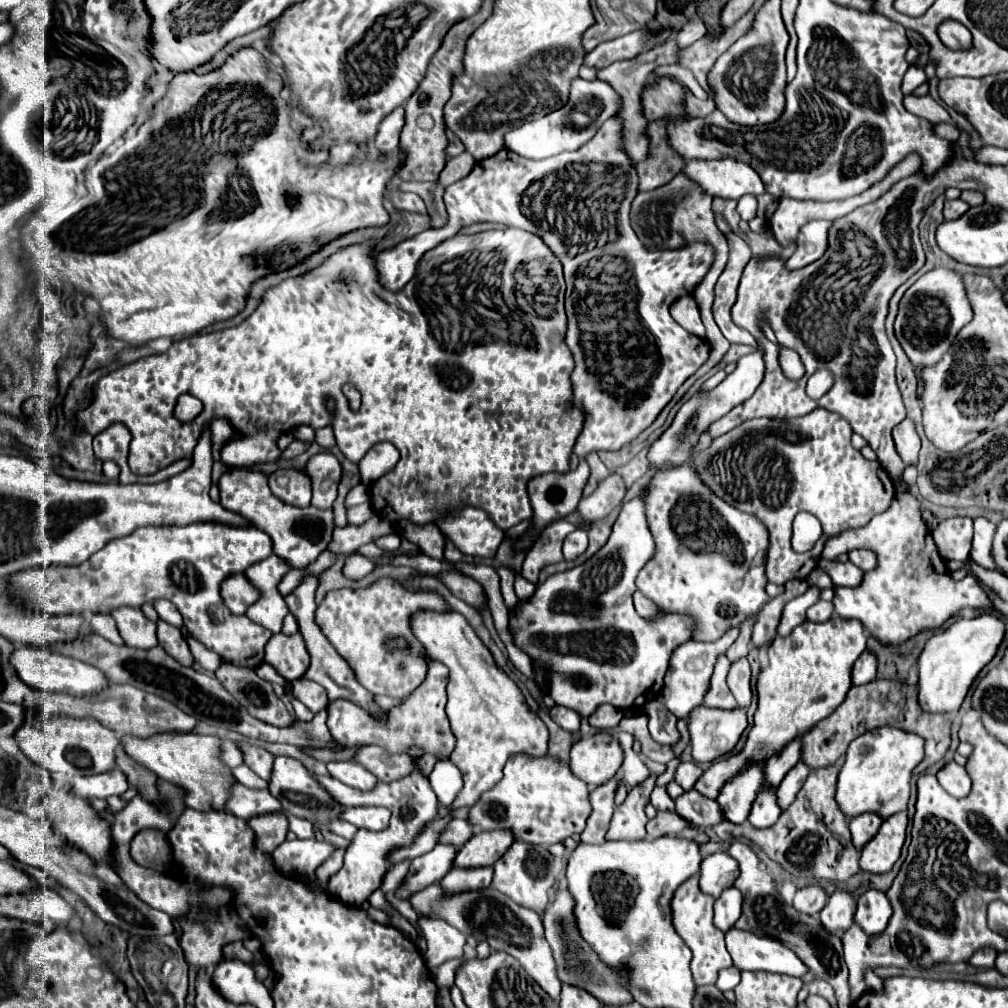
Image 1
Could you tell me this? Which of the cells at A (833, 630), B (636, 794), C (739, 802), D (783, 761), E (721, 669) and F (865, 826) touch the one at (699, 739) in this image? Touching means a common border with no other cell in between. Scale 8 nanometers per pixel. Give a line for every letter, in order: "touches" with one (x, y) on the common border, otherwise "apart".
A: touches (723, 757)
B: apart
C: apart
D: apart
E: touches (721, 709)
F: apart

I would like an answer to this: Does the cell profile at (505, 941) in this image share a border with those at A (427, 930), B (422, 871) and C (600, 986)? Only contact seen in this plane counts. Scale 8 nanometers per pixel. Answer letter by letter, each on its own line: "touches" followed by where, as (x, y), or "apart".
A: touches (446, 922)
B: touches (422, 888)
C: touches (550, 950)

